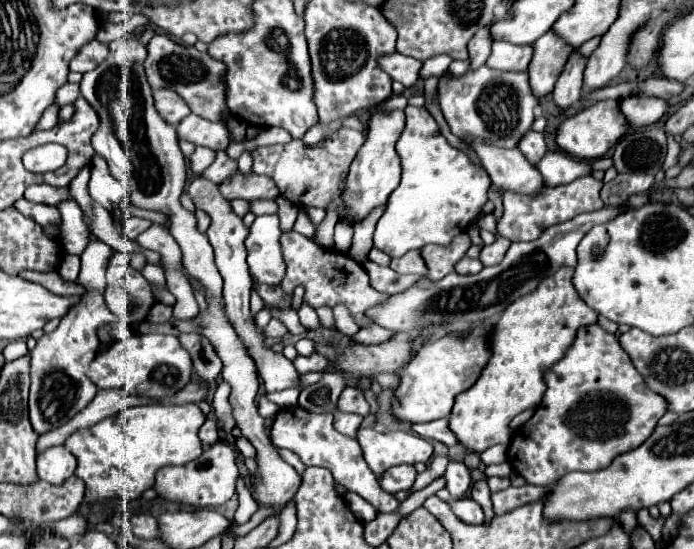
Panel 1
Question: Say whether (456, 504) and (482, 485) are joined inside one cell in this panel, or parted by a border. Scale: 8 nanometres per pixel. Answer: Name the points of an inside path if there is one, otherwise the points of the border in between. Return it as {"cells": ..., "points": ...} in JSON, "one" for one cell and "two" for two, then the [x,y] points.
{"cells":"two","points":[[469,494],[472,496],[472,499],[475,499],[483,507],[485,513],[484,524]]}

